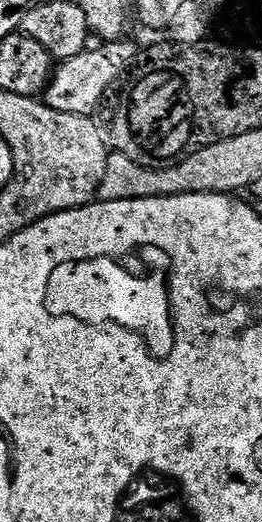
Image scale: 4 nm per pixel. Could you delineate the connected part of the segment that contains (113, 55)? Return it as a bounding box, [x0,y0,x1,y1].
[42,41,137,118]

